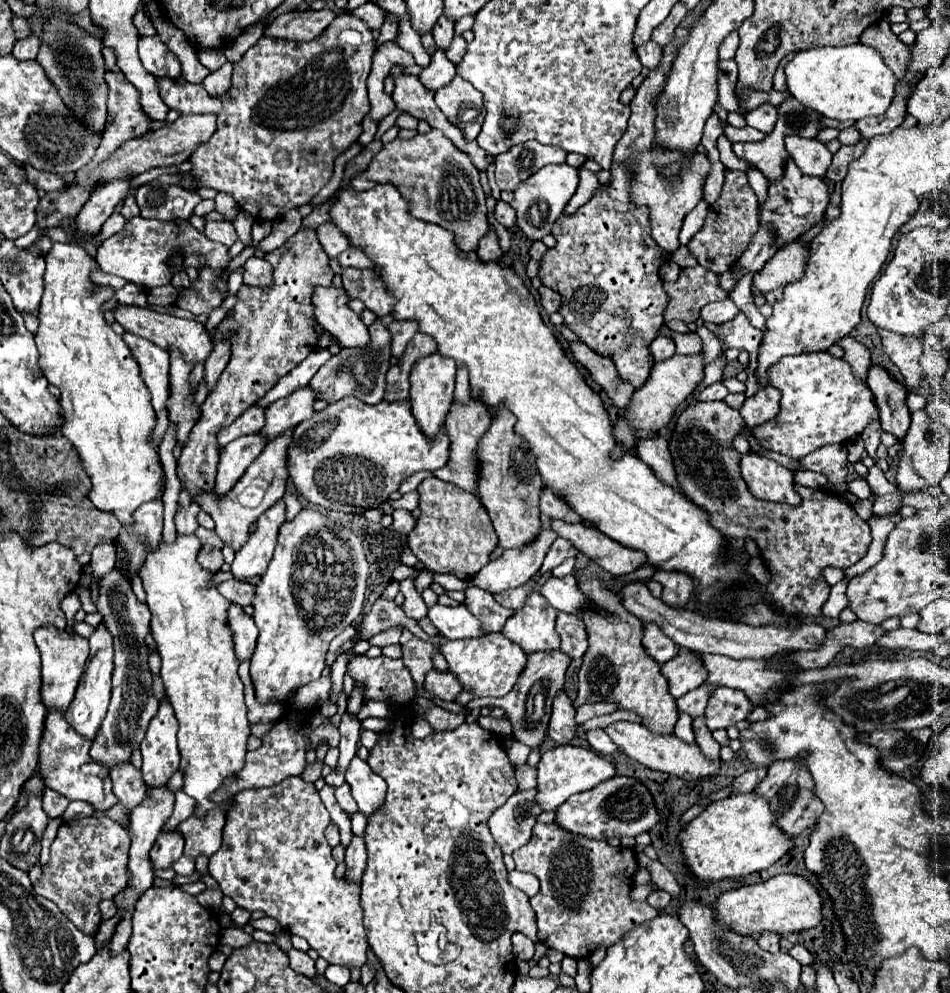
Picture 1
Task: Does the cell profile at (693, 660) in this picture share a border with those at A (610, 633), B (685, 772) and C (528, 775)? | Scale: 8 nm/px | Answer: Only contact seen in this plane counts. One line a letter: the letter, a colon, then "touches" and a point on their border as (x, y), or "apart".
A: touches (668, 683)
B: apart
C: apart

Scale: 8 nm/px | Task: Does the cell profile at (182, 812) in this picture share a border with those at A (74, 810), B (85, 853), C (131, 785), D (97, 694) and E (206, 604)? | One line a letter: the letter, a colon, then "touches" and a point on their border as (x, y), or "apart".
A: apart
B: apart
C: apart
D: apart
E: touches (192, 799)

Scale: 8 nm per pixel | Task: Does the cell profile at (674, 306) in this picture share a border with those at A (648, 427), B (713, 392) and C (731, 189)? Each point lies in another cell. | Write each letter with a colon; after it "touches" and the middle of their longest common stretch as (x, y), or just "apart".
A: apart
B: apart
C: touches (708, 269)

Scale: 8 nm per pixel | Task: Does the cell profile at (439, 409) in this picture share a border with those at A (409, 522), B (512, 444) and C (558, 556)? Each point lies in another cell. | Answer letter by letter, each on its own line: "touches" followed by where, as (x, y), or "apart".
A: apart
B: apart
C: apart

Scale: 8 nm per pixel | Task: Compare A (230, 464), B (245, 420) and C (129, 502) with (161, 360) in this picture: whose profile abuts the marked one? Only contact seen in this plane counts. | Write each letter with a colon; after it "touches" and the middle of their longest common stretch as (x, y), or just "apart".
A: apart
B: apart
C: touches (144, 385)

